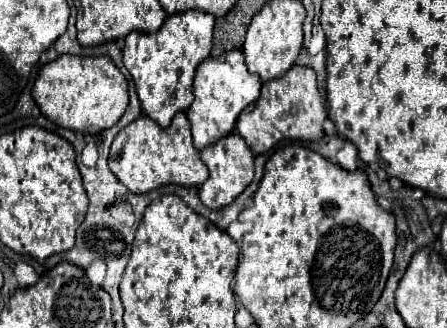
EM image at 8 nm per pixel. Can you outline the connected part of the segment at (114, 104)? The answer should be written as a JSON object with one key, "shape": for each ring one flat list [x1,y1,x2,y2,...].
{"shape":[[60,55,42,67,32,89,32,97,52,123,80,133,100,133,112,127,126,111,128,81,106,55]]}

